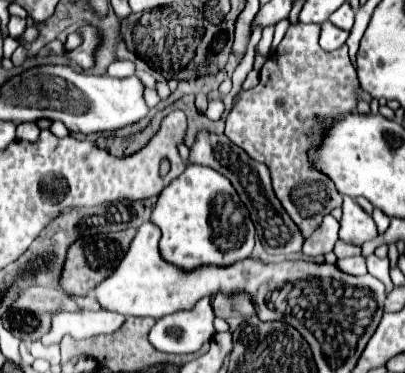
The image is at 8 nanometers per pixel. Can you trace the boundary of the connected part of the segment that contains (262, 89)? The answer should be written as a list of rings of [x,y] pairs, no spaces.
[[[290,23],[278,49],[264,63],[260,83],[250,91],[238,93],[234,111],[226,117],[224,131],[224,135],[254,161],[266,163],[278,201],[306,239],[320,225],[324,215],[342,205],[342,195],[336,191],[334,183],[326,175],[310,169],[306,157],[306,149],[320,141],[326,127],[326,121],[318,119],[352,113],[360,97],[366,101],[372,99],[360,89],[356,71],[348,59],[348,47],[326,53],[320,49],[318,37],[320,25]]]

